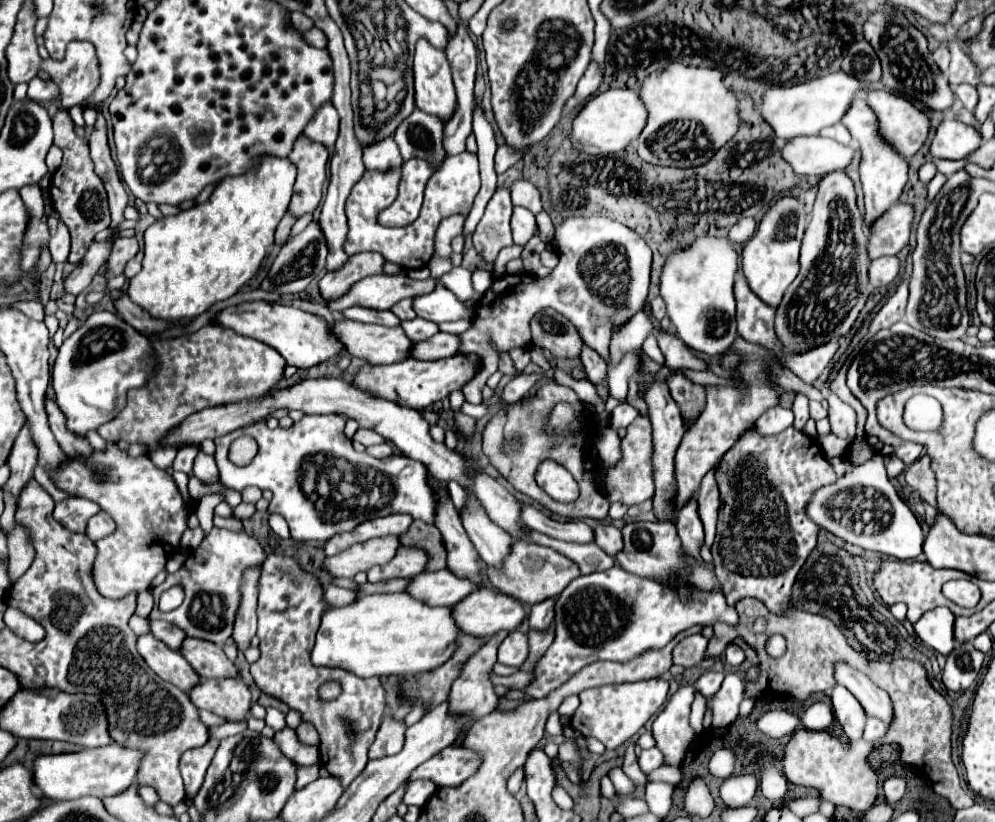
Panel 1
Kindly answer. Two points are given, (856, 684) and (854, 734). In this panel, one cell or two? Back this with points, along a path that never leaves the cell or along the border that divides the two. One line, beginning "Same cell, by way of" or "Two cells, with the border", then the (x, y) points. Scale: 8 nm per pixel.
Two cells, with the border (836, 685), (847, 688), (857, 698), (858, 703), (861, 703), (867, 716)

